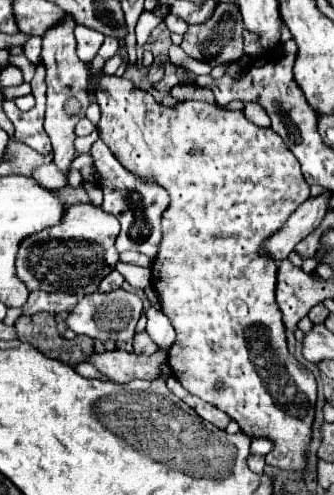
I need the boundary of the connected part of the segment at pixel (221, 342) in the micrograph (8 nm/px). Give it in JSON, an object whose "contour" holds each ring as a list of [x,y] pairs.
{"contour":[[[105,76],[99,80],[99,86],[95,92],[97,104],[101,106],[101,120],[97,124],[99,132],[101,132],[101,140],[111,148],[111,152],[117,156],[117,160],[131,172],[145,176],[145,178],[155,178],[155,182],[159,186],[163,186],[169,196],[171,196],[171,206],[163,212],[163,240],[159,246],[159,254],[155,258],[155,264],[151,268],[153,276],[151,276],[151,284],[159,294],[161,300],[161,308],[165,312],[165,316],[171,320],[175,332],[177,332],[177,340],[173,342],[169,354],[167,354],[167,364],[171,368],[171,374],[179,380],[179,384],[199,396],[201,400],[213,404],[215,408],[223,410],[229,418],[233,418],[239,426],[241,432],[245,432],[251,438],[269,438],[275,448],[273,452],[269,452],[265,456],[267,464],[283,468],[283,470],[303,470],[305,468],[305,448],[311,442],[311,424],[313,424],[313,416],[315,416],[315,400],[317,400],[317,384],[313,374],[295,360],[293,354],[289,354],[287,350],[287,340],[285,340],[285,326],[281,320],[281,310],[277,308],[275,302],[275,280],[277,280],[277,262],[273,262],[269,256],[263,256],[261,244],[273,236],[285,222],[287,218],[297,210],[299,204],[303,204],[309,198],[309,184],[305,182],[305,178],[301,176],[301,168],[297,158],[293,156],[293,152],[289,152],[289,148],[285,146],[285,142],[281,140],[279,134],[275,134],[271,128],[259,128],[253,122],[249,122],[245,118],[245,114],[241,110],[225,110],[217,104],[207,104],[207,102],[195,102],[195,100],[187,100],[187,102],[179,102],[173,108],[165,108],[163,104],[155,102],[155,98],[133,86],[131,80],[125,78],[117,78],[117,76]]]}

